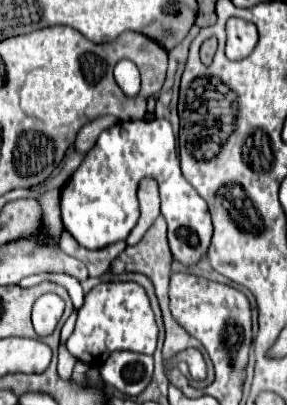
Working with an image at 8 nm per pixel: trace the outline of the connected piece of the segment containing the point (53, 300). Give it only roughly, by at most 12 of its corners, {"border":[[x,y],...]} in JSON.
{"border":[[41,295],[31,320],[39,337],[51,335],[63,315],[63,299]]}

